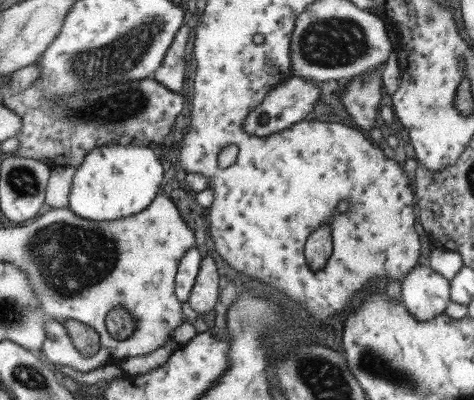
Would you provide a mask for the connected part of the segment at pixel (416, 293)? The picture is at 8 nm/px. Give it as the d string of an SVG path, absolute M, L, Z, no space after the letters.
M416 264L400 281L399 288L400 303L419 322L442 314L449 300L448 281L427 265Z

